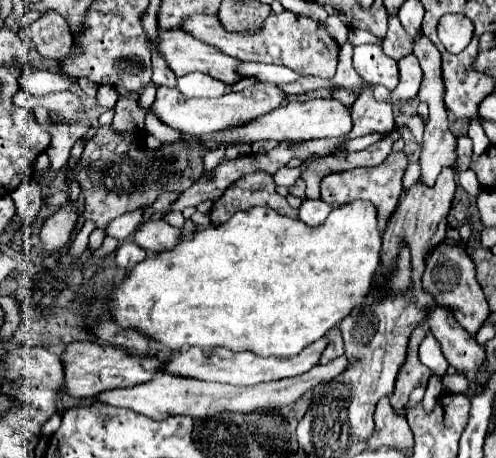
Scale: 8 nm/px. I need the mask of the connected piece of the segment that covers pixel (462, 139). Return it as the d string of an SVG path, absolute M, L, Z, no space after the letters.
M457 136L457 145L455 152L458 157L471 157L473 154L471 139L468 136Z

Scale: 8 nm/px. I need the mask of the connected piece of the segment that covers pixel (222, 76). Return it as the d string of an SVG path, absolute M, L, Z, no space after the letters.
M182 29L160 33L160 53L178 77L200 71L226 83L228 87L242 79L240 73L236 73L240 61L228 57L226 53L218 53L218 49L212 49L212 45L196 41L196 37L184 33Z

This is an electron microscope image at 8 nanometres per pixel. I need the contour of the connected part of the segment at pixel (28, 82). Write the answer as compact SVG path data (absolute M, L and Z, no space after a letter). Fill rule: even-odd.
M48 70L32 73L21 72L18 83L21 88L32 95L45 95L52 92L68 91L72 82L66 76L57 75Z

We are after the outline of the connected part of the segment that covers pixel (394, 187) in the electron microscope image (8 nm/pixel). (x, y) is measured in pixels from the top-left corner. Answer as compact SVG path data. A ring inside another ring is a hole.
M392 151L384 159L384 163L380 163L376 167L362 167L362 169L350 169L350 171L330 173L322 181L322 187L320 187L322 195L320 195L320 199L324 203L332 205L332 207L338 207L342 203L350 203L350 201L356 201L356 199L370 201L370 203L374 203L374 207L378 211L378 229L384 231L386 221L392 215L392 211L396 209L398 199L400 199L400 193L402 193L402 175L404 175L406 165L408 165L406 153L404 151L400 151L400 153Z

